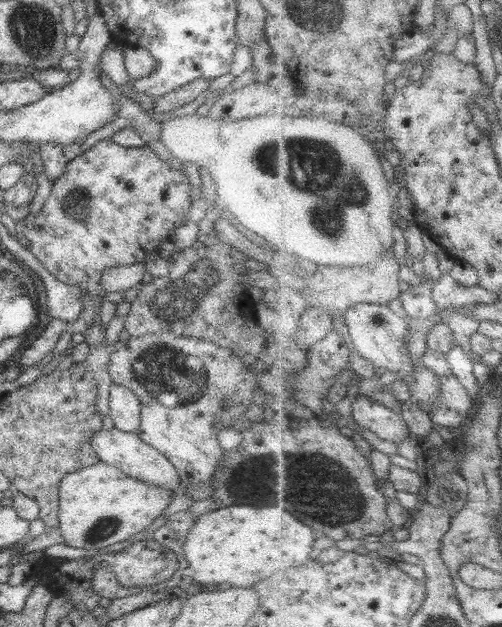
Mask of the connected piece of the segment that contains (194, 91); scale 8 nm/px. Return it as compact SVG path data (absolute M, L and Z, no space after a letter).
M196 79L180 88L166 93L160 98L156 98L154 102L154 114L161 115L162 113L169 113L170 111L184 107L194 100L198 99L200 95L209 93L210 80Z

